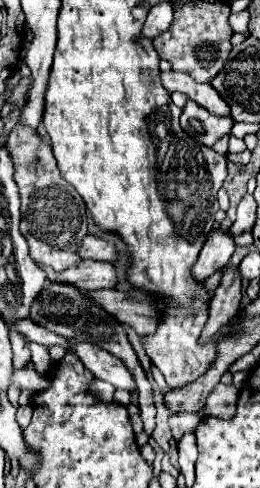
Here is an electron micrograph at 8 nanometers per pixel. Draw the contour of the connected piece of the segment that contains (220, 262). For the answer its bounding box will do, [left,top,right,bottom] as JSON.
[192,229,236,281]

